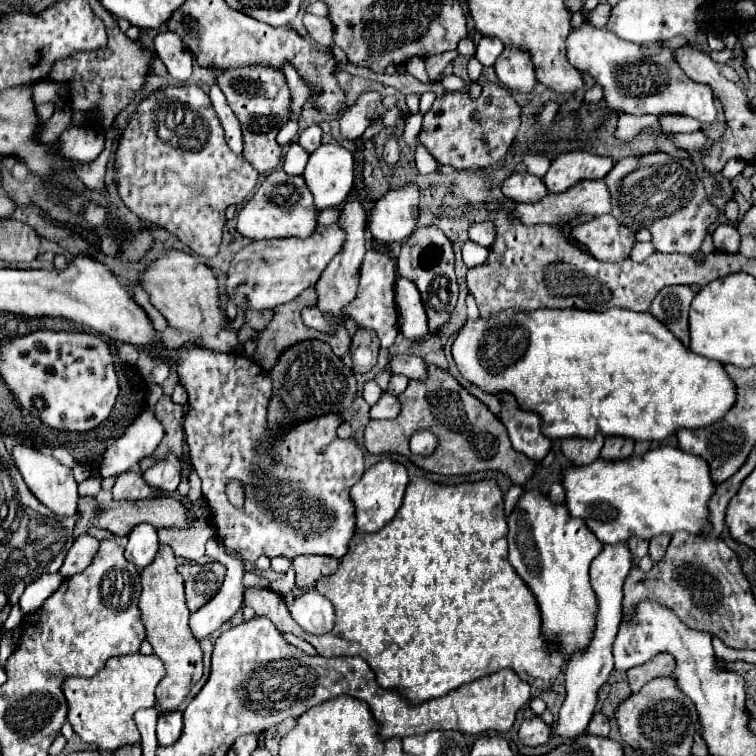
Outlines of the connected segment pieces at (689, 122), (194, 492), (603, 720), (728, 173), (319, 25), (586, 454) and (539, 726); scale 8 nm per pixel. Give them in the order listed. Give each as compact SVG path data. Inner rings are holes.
M663 115L659 117L661 127L665 131L665 135L675 135L675 133L693 133L701 127L699 121L691 119L691 117L683 117L683 115Z
M195 471L189 473L189 483L191 483L191 491L189 491L187 499L189 499L191 503L197 503L197 501L201 499L201 481L199 481L199 477L197 477Z
M595 713L589 727L587 727L589 735L599 735L599 737L607 737L609 735L609 719L603 713Z
M733 159L733 161L729 161L729 163L723 167L721 175L723 175L725 179L733 179L735 175L739 175L739 173L743 171L743 167L745 167L745 161L741 161L741 159Z
M305 13L303 23L305 23L307 33L311 35L313 41L317 41L323 47L331 47L333 45L333 25L329 25L327 17L317 17L317 15Z
M579 437L563 439L561 451L571 463L587 465L587 463L591 463L599 457L603 441L605 441L605 437L593 437L593 441L585 441L585 439L579 439Z
M539 717L523 721L519 727L519 741L527 747L539 747L549 741L549 725L545 725Z

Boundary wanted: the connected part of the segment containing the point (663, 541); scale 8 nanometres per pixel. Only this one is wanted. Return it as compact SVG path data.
M653 537L649 541L649 555L651 555L653 561L659 561L665 555L665 549L667 549L669 541L671 541L671 537Z

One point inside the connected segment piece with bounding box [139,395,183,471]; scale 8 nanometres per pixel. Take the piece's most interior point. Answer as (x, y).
(171, 415)

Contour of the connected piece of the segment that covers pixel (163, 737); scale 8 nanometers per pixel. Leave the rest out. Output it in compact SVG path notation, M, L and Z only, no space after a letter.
M165 711L157 721L157 737L159 745L173 745L183 731L183 713L179 711Z

